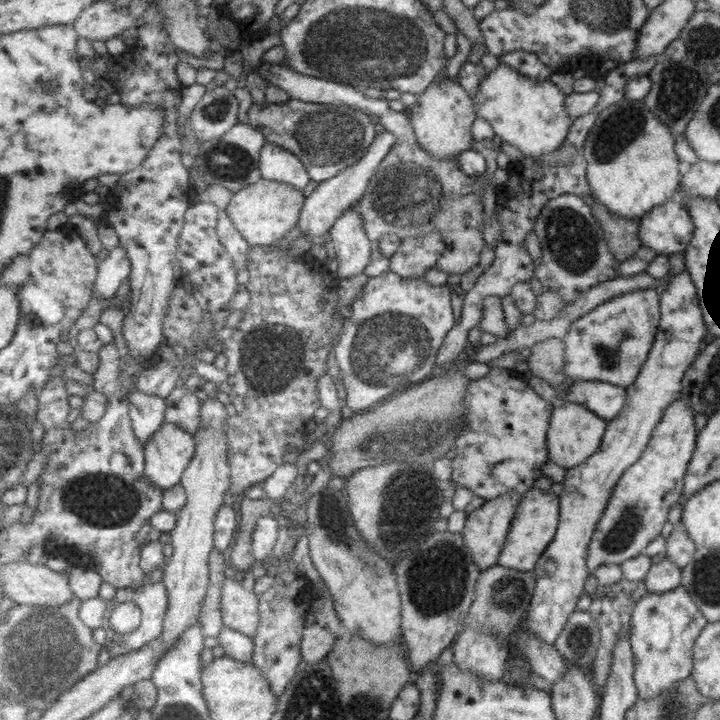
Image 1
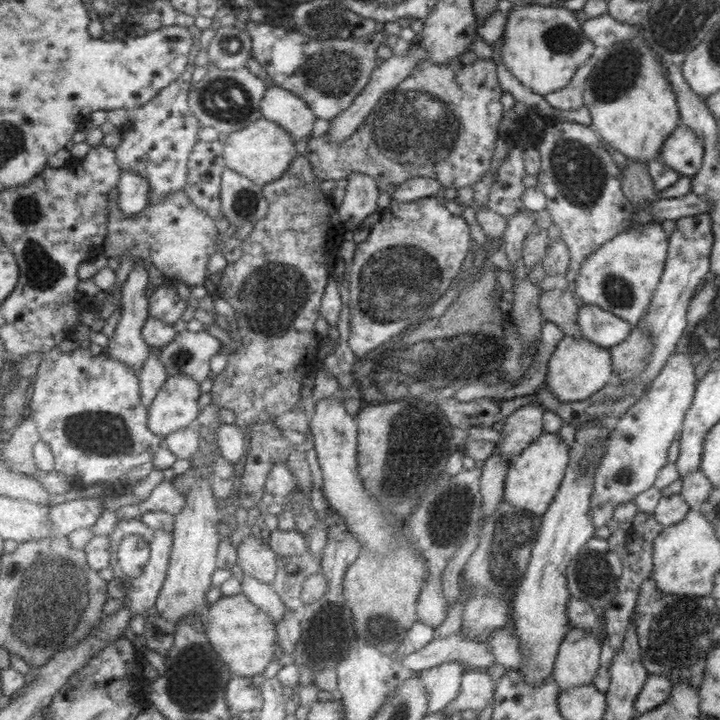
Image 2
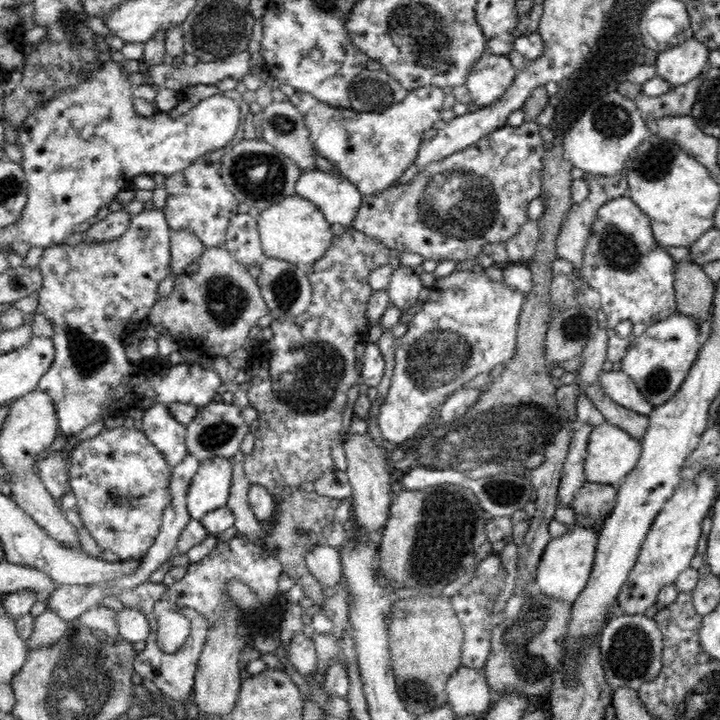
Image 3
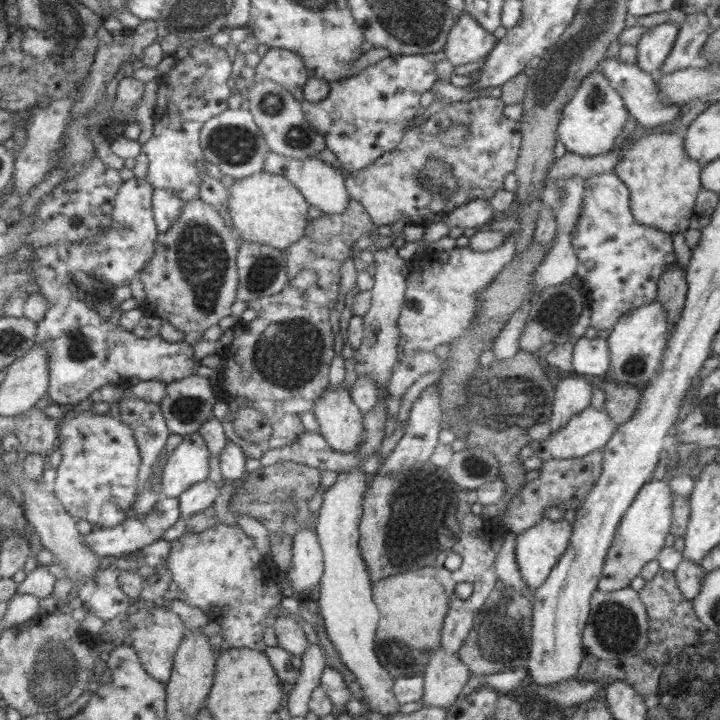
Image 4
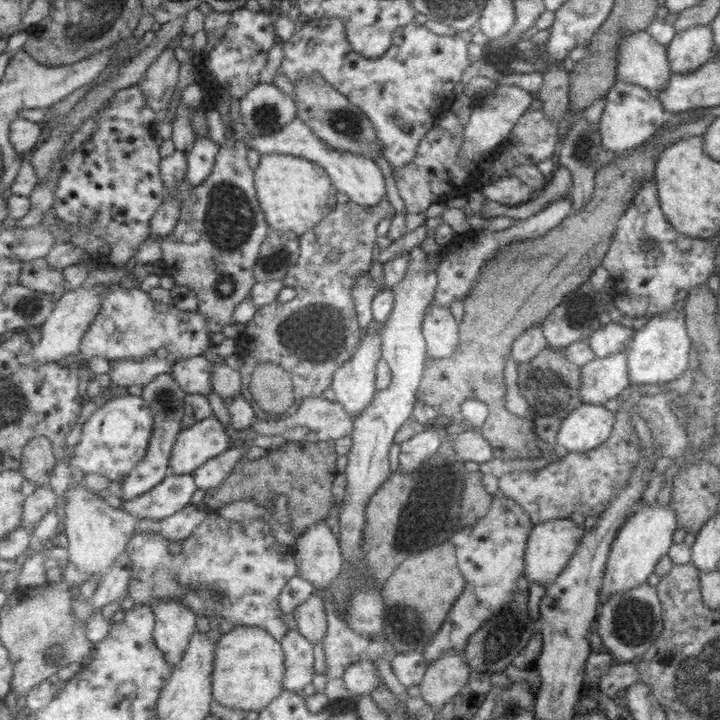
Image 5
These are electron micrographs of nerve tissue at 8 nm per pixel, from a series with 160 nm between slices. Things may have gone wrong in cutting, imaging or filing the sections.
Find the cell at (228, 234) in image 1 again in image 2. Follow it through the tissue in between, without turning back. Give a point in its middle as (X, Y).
(243, 202)

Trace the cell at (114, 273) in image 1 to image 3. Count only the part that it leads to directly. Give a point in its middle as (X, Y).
(187, 247)

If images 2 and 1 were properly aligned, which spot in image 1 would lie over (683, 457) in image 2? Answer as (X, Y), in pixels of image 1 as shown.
(671, 531)

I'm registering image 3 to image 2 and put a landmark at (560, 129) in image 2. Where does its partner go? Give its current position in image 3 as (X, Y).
(603, 204)

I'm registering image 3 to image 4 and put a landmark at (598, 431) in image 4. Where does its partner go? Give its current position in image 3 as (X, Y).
(616, 461)

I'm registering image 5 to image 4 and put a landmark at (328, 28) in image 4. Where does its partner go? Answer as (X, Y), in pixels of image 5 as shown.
(369, 3)

